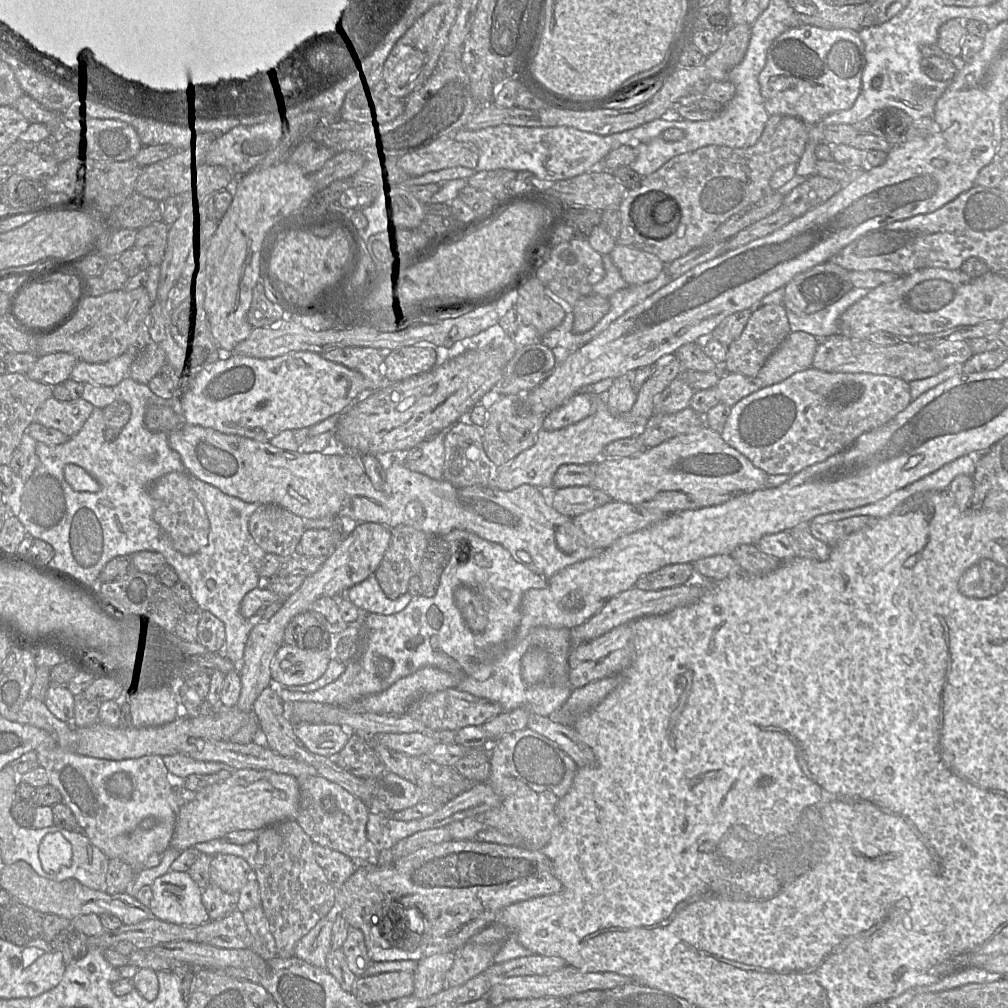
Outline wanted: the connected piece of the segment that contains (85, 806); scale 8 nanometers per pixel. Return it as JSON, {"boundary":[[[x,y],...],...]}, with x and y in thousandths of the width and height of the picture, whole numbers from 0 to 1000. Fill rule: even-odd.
{"boundary":[[[59,740],[52,743],[36,743],[39,760],[45,763],[49,778],[62,790],[62,796],[73,808],[78,819],[87,832],[97,840],[107,852],[119,852],[138,866],[152,846],[162,847],[168,840],[173,826],[178,802],[178,790],[174,776],[161,750],[144,749],[138,752],[107,754],[78,749]],[[116,766],[128,769],[132,777],[129,792],[121,793],[110,789],[105,776]],[[151,813],[149,821],[141,821],[140,816]]]}

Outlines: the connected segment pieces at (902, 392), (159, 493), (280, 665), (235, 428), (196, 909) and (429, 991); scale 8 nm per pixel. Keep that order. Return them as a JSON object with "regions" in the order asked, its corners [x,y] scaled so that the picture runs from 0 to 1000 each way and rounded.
{"regions":[[[[803,365],[738,394],[724,404],[714,433],[762,471],[786,472],[798,464],[819,456],[842,442],[855,431],[883,419],[905,398],[902,380],[864,370],[824,370]]],[[[169,468],[157,474],[149,481],[148,491],[153,503],[152,516],[166,530],[176,547],[190,551],[205,541],[208,518],[185,468]]],[[[281,639],[268,658],[269,673],[280,681],[299,681],[315,675],[328,656],[326,645],[309,647]]],[[[290,348],[268,356],[257,356],[238,351],[225,350],[221,351],[217,357],[205,364],[194,374],[193,383],[186,391],[183,397],[179,397],[179,411],[183,414],[185,419],[189,422],[210,425],[222,431],[240,433],[257,438],[267,438],[271,434],[282,427],[294,427],[313,422],[317,418],[338,409],[340,406],[345,406],[362,390],[369,389],[371,388],[365,387],[365,376],[363,376],[358,370],[346,366],[339,361],[324,357],[318,350],[310,348]]],[[[168,864],[155,871],[150,882],[151,892],[147,900],[154,911],[182,919],[197,919],[208,914],[200,896],[200,883],[186,865]]],[[[444,944],[417,951],[411,963],[410,987],[421,991],[441,981],[442,966],[449,958],[450,950],[450,944]]]]}

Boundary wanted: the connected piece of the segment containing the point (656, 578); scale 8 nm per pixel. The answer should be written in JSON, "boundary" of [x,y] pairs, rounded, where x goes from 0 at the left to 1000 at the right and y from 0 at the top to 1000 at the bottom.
{"boundary":[[[671,559],[636,571],[630,581],[636,585],[657,585],[683,579],[690,573],[688,560]]]}

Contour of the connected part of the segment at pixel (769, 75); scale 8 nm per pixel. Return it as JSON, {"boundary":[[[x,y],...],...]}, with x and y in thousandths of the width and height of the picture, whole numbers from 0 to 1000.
{"boundary":[[[805,25],[782,28],[765,43],[759,65],[752,75],[759,108],[763,114],[790,116],[802,125],[812,123],[818,115],[846,105],[854,89],[857,67],[858,48],[851,32]]]}

